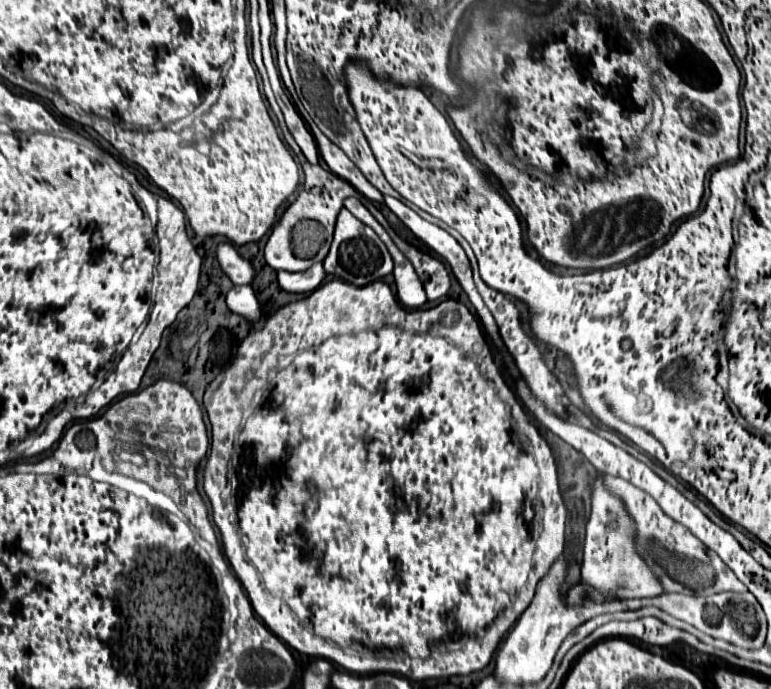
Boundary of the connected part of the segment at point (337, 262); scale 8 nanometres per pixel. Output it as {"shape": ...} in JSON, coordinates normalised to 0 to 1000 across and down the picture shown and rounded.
{"shape":[[[444,303],[436,321],[436,335],[433,335],[428,367],[420,376],[420,390],[423,396],[441,402],[444,408],[470,417],[470,414],[477,414],[508,396],[508,373],[501,356],[490,347],[490,341],[477,327],[464,321],[451,303]]]}

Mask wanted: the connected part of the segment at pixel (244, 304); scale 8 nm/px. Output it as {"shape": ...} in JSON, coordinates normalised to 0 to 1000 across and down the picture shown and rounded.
{"shape":[[[304,414],[293,428],[293,440],[298,451],[319,460],[322,466],[337,463],[337,440],[324,414]]]}

